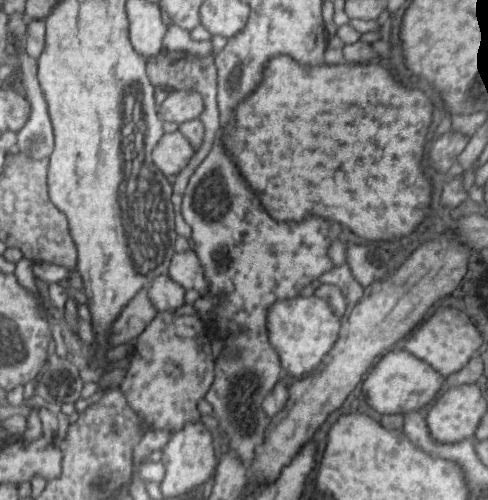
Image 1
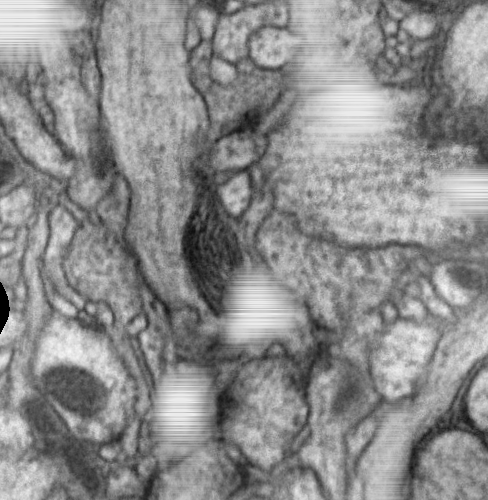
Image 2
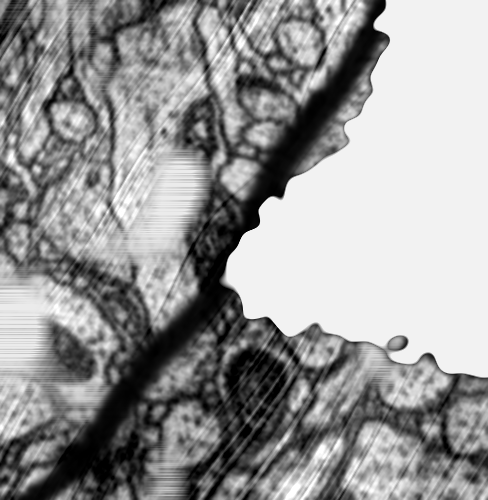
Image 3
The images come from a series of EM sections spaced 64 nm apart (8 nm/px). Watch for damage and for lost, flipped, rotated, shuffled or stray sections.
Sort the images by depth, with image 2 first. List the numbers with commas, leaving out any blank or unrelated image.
2, 1, 3

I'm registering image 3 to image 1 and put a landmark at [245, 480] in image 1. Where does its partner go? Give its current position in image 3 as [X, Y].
[259, 475]

